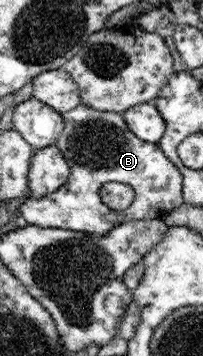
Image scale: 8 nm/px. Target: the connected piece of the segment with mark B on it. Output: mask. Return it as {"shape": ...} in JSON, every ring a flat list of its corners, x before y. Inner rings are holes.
{"shape":[[80,103,74,109,68,110,68,113,63,113,62,117,63,132,55,145,70,167,69,179,57,191,48,193,42,198,29,199,20,207,21,217,28,224,38,225,38,227,61,227,77,235,96,234,102,237,107,236,116,224,122,224,124,220,163,221,174,209,184,204,183,178,178,168,164,155,157,143,148,143,136,137,136,134,132,133,127,126,123,114,101,112],[109,182,132,187,136,197,129,209,116,212,104,204,103,199,100,198,100,187]]}

